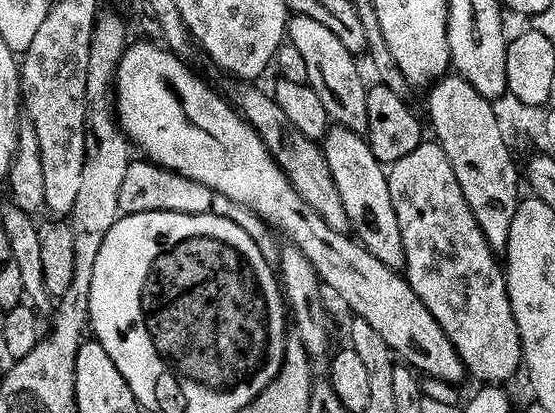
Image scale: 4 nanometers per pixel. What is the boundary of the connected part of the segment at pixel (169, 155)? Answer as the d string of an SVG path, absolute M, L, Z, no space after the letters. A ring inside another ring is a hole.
M153 41L145 43L130 42L117 62L115 76L115 110L117 121L125 138L130 144L143 153L144 158L154 162L159 167L166 167L184 179L190 179L210 187L218 196L241 203L250 211L268 221L278 232L286 235L288 242L297 247L311 261L317 270L317 278L326 288L330 287L339 298L354 312L356 318L367 321L381 337L387 341L389 350L401 355L406 364L422 376L442 379L445 383L460 384L461 378L466 378L465 362L459 357L457 347L449 340L447 333L431 315L431 309L423 303L411 289L404 274L398 273L394 268L383 265L379 257L375 257L356 238L350 237L344 231L331 229L303 197L289 183L289 178L283 169L269 155L265 143L240 111L220 90L208 87L191 68L185 64L182 56L175 55L167 48Z

